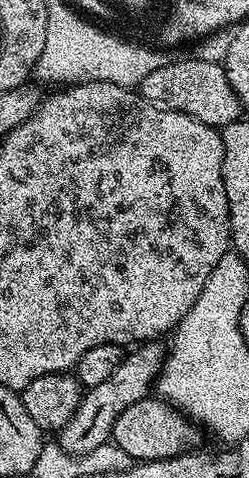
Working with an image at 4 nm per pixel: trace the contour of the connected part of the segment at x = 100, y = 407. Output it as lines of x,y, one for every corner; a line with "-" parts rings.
148,341
136,346
132,350
135,352
132,355
130,352
121,361
121,365
117,365
117,373
113,373
113,377
109,377
109,381
101,381
101,385
90,388
84,394
83,399
79,402
77,413
73,413
69,425
65,425
57,433
60,445
65,450
72,451
75,454
72,456
85,456
101,444
108,442
111,439
111,426
115,424
117,417
121,417
121,413
125,413
125,409
129,409
129,405
148,398
152,394
162,372
165,358
165,347
164,344
163,347
161,344
162,342
159,341

